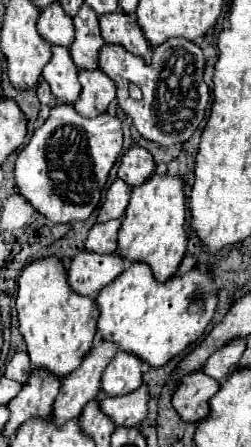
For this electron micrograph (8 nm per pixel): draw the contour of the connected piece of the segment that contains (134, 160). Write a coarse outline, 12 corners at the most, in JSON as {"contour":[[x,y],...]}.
{"contour":[[134,145],[118,167],[130,187],[154,173],[152,155]]}

